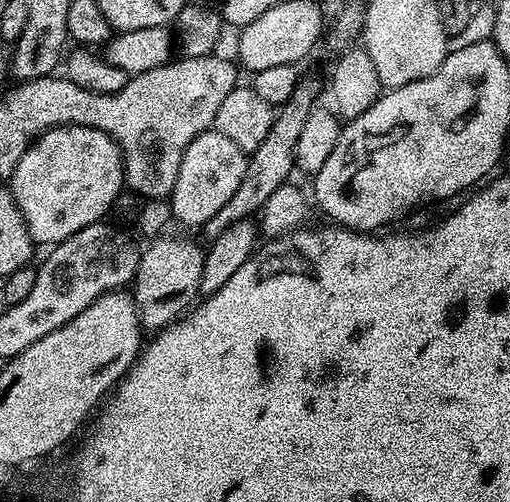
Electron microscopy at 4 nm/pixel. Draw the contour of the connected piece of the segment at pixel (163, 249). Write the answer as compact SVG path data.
M160 235L150 242L148 249L142 250L139 258L139 269L135 273L133 282L133 296L135 305L139 308L139 321L144 330L158 331L166 325L172 325L192 308L193 302L200 296L203 261L205 249L191 237L167 237Z

